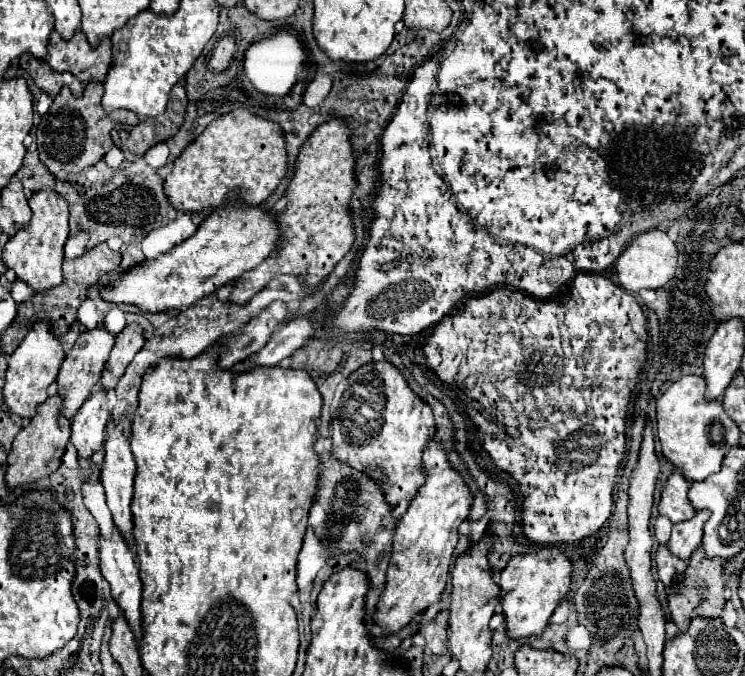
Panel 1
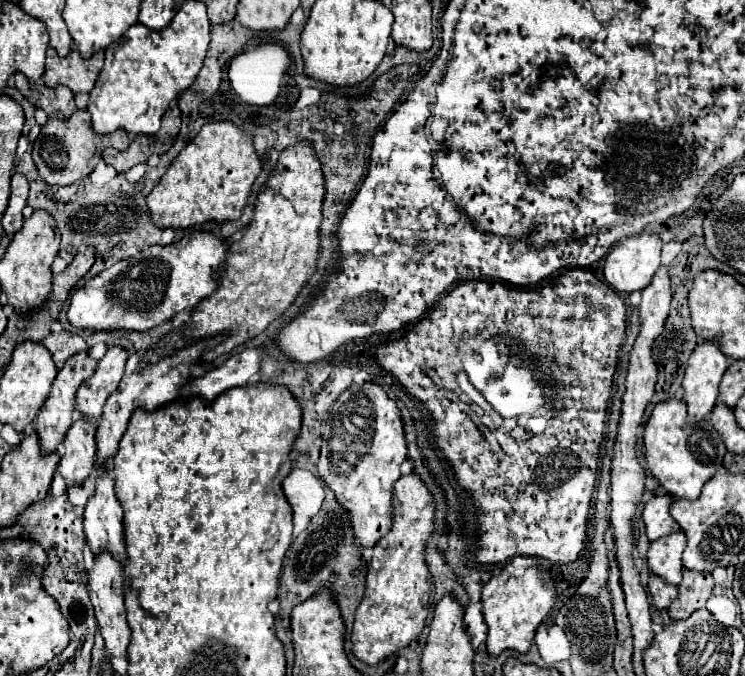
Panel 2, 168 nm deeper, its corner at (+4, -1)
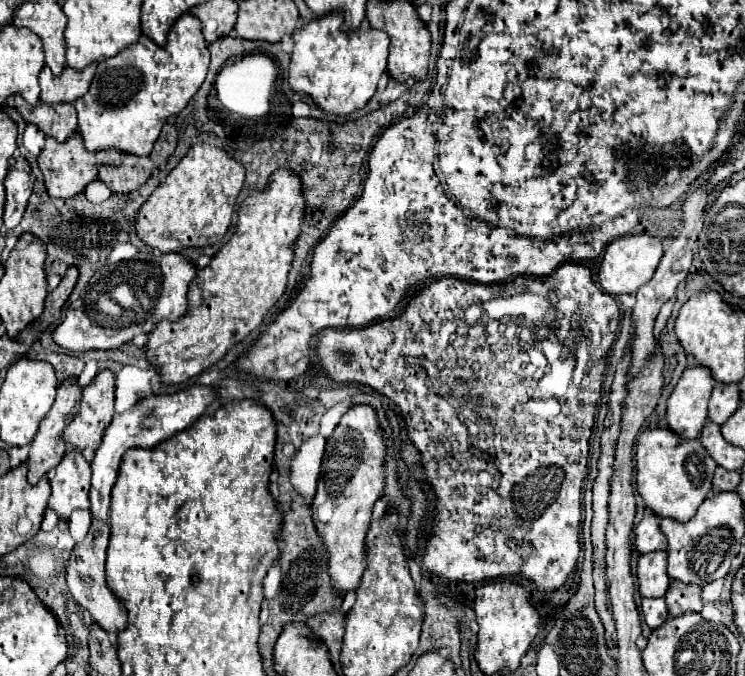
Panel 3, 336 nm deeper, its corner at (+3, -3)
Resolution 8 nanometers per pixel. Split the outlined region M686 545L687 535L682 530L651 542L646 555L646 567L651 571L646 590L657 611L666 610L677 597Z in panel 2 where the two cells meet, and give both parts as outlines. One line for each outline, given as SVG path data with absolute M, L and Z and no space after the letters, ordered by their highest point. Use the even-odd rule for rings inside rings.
M682 530L651 542L646 555L646 567L658 573L668 583L678 585L682 581L682 556L687 545L687 535Z
M651 572L650 574L646 590L648 590L653 609L666 610L677 597L678 585L668 583L658 573Z

